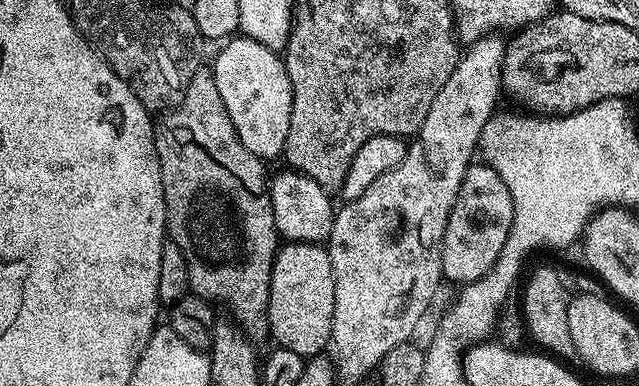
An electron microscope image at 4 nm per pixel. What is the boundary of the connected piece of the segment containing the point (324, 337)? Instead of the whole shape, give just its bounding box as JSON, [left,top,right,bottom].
[266,242,336,360]

